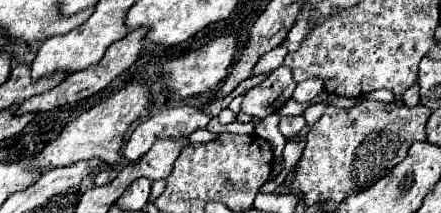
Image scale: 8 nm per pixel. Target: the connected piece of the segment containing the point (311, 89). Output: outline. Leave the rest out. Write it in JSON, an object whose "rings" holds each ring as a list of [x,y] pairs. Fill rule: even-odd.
{"rings":[[[310,78],[310,80],[304,80],[296,86],[292,98],[296,102],[310,102],[314,96],[318,96],[322,92],[322,82],[318,78]]]}

